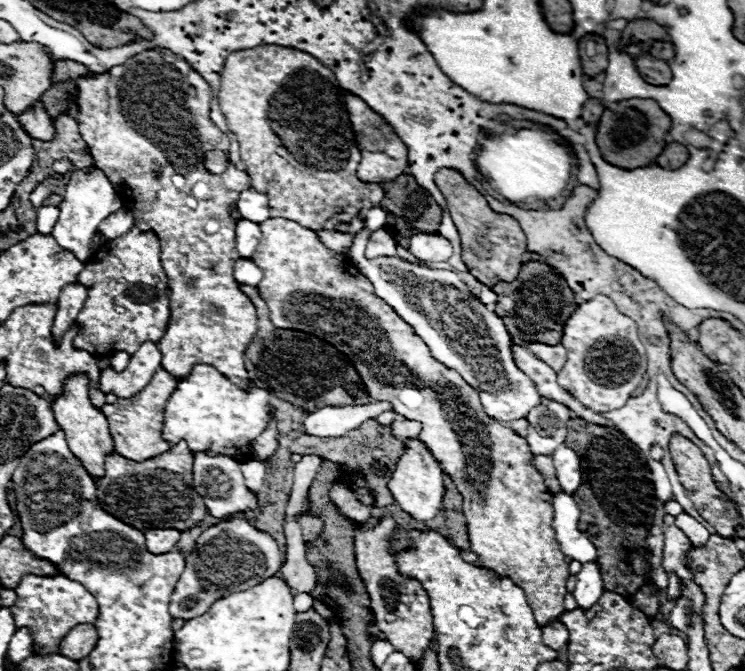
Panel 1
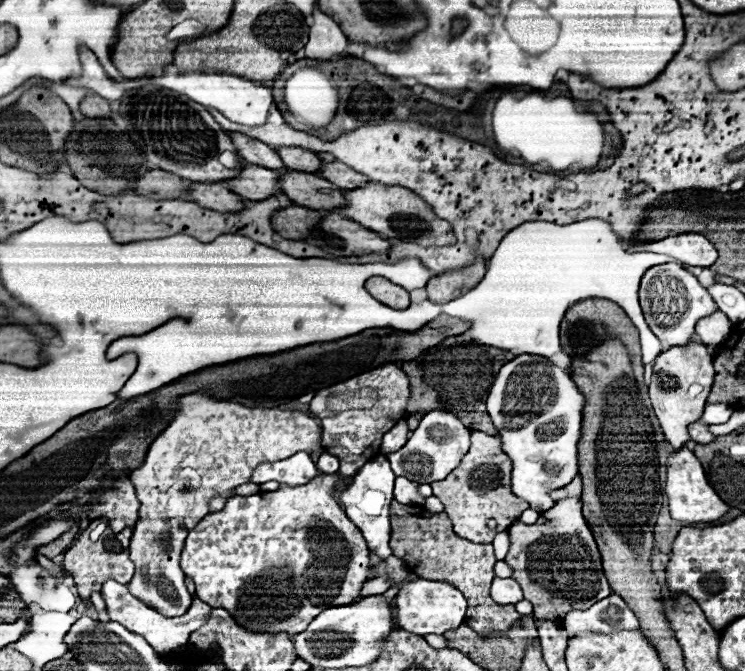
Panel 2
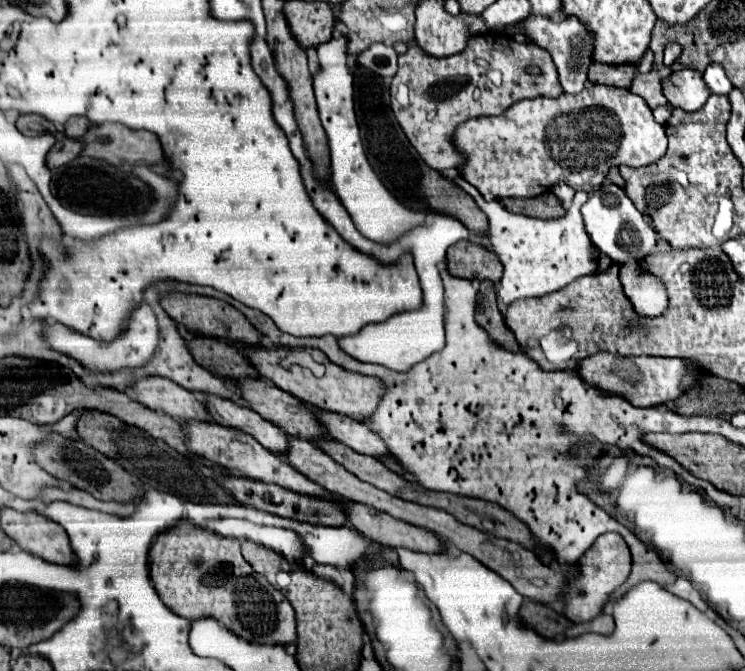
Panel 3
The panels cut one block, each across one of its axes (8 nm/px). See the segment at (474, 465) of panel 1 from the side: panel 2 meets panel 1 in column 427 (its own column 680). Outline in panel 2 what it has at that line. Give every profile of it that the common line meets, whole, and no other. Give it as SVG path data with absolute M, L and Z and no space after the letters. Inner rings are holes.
M692 340L686 346L672 346L656 356L650 384L650 400L654 414L658 416L660 426L674 450L682 448L690 440L686 426L702 416L706 398L710 394L712 378L714 378L712 356L708 354L706 344Z

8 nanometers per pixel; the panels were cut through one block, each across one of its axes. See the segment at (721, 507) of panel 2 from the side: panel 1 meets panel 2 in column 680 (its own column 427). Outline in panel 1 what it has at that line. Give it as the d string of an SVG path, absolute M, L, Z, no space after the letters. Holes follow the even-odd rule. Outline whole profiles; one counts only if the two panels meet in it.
M406 440L404 444L406 444L406 452L398 460L392 480L388 482L388 490L400 502L400 508L404 512L408 512L412 518L416 518L420 522L426 522L426 520L432 520L442 510L442 502L444 502L444 494L446 494L444 468L422 442Z

